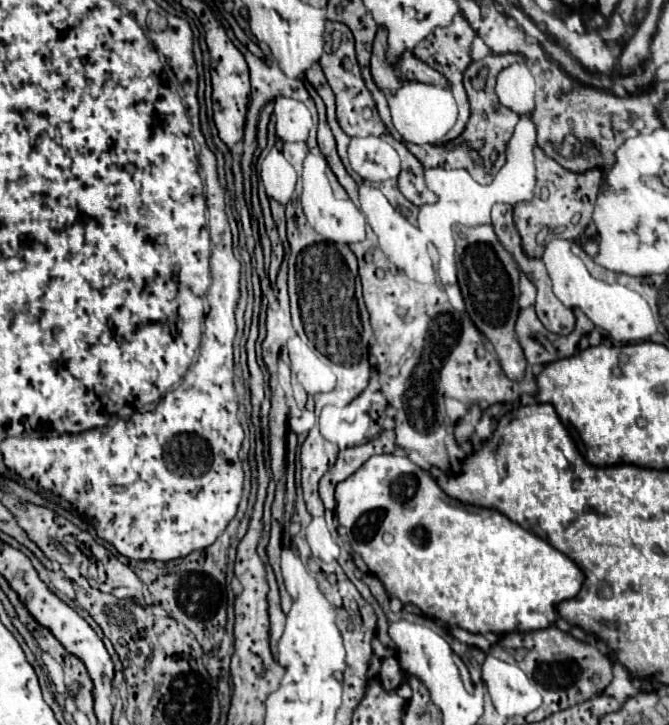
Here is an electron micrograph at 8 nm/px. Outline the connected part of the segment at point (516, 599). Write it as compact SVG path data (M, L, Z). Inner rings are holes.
M393 454L371 456L371 460L367 460L367 464L363 464L363 468L359 468L359 472L355 472L355 476L351 476L351 480L343 480L343 484L337 484L337 488L335 488L335 502L337 502L337 508L335 508L337 520L347 530L347 538L349 538L351 550L361 554L361 558L365 560L369 572L373 576L377 576L379 580L383 580L383 586L385 586L385 590L391 596L397 596L403 604L417 606L429 618L437 618L441 622L447 622L449 626L459 626L459 628L463 628L467 632L507 634L507 632L533 632L533 630L549 628L557 620L557 608L555 606L559 602L563 602L563 600L575 598L577 592L583 586L583 580L585 580L581 568L567 554L559 552L549 542L541 540L539 536L535 536L529 530L521 528L519 524L511 522L507 516L503 516L497 510L479 508L479 506L473 506L473 504L463 504L459 500L453 500L453 498L445 496L439 490L439 486L435 484L435 480L429 476L429 472L421 470L419 466L415 466L405 456L393 456ZM385 532L393 534L393 542L391 544L383 542L383 534Z

